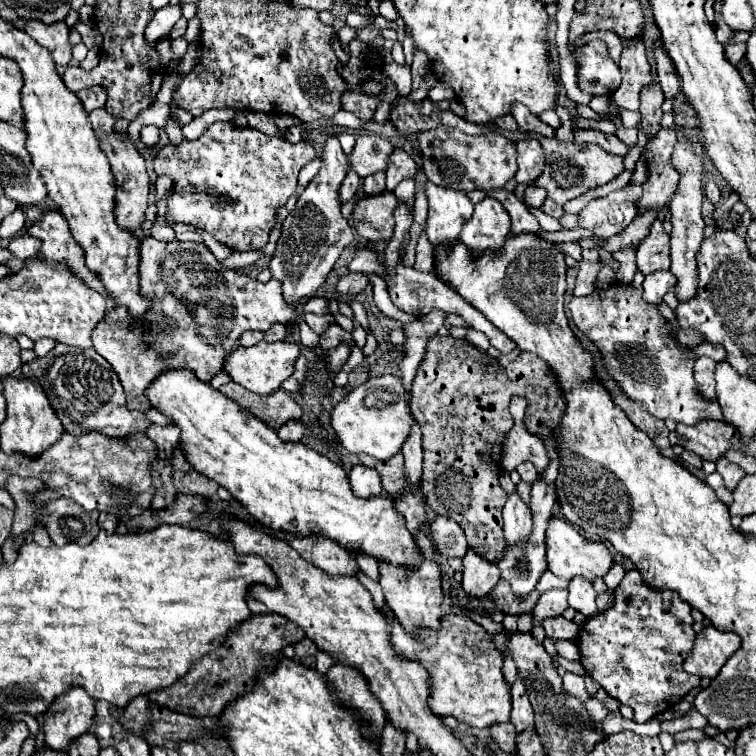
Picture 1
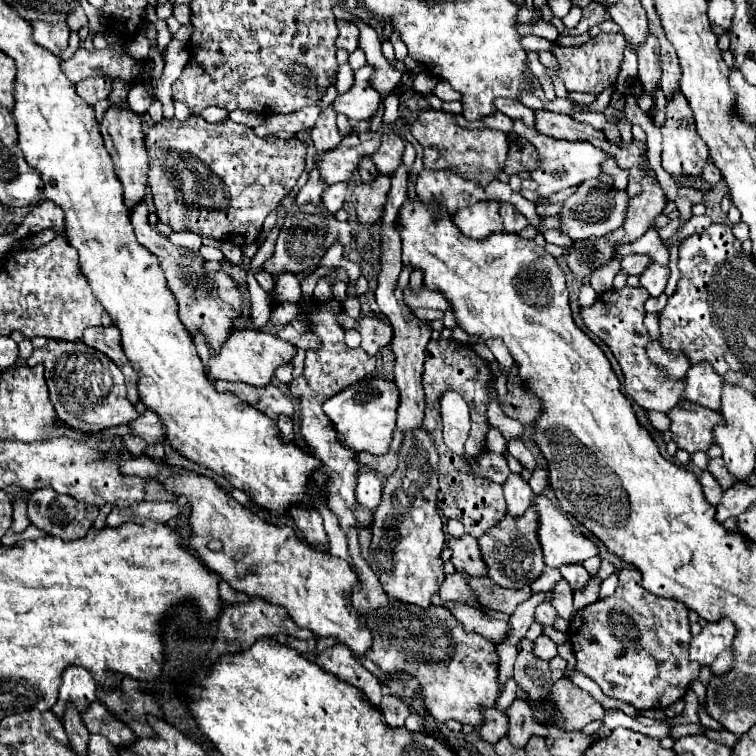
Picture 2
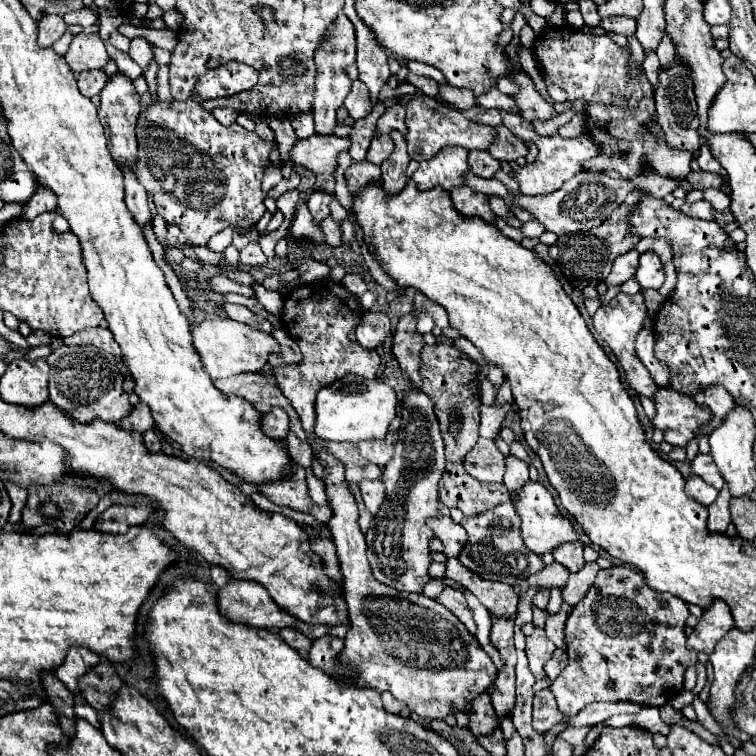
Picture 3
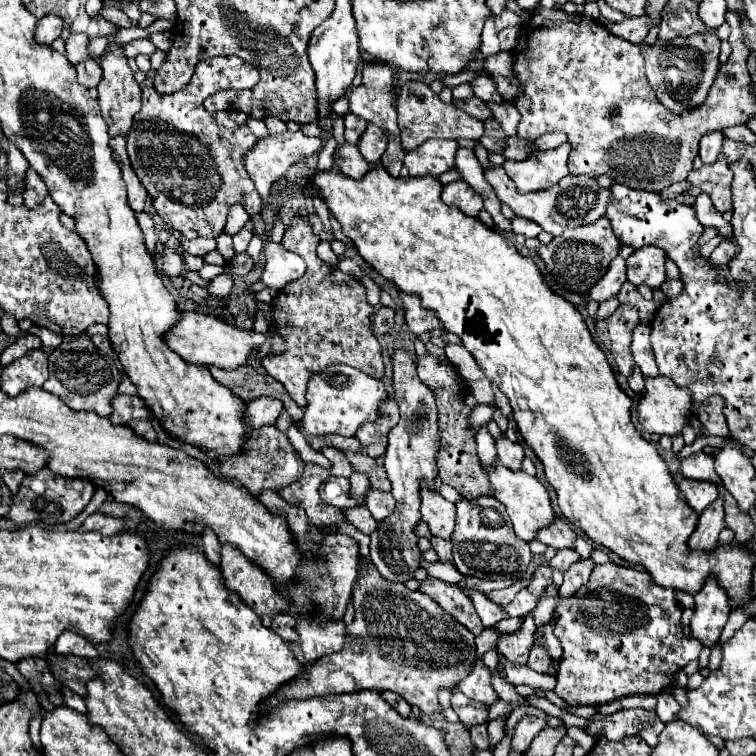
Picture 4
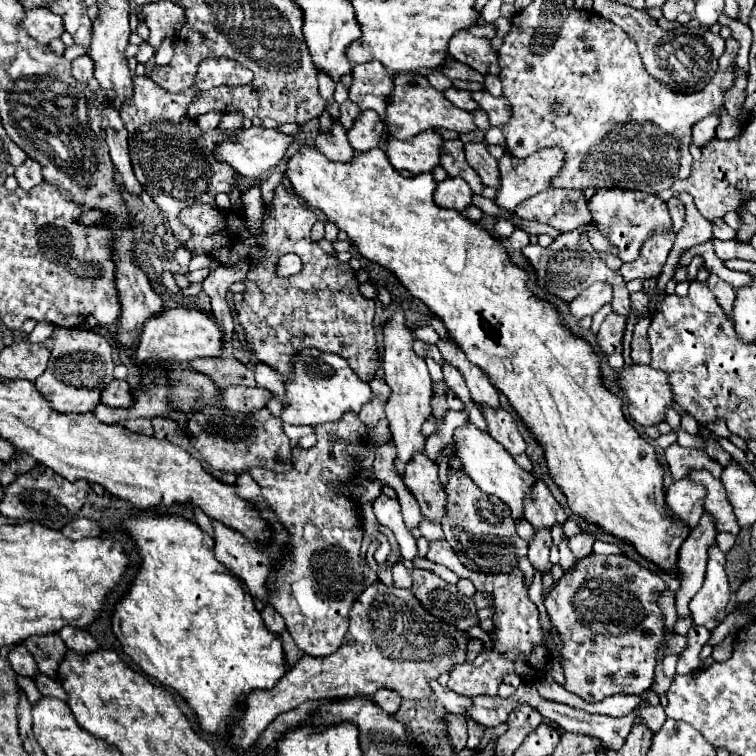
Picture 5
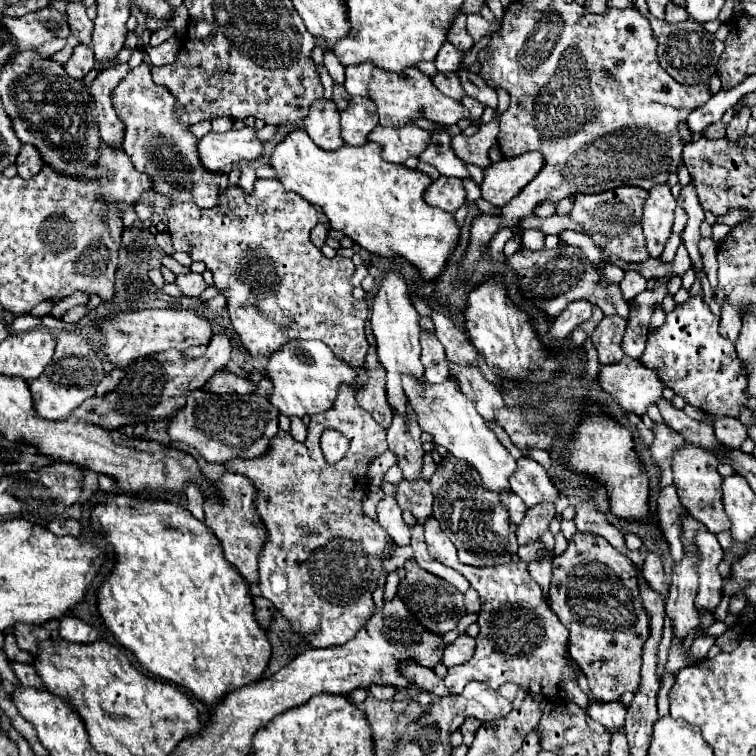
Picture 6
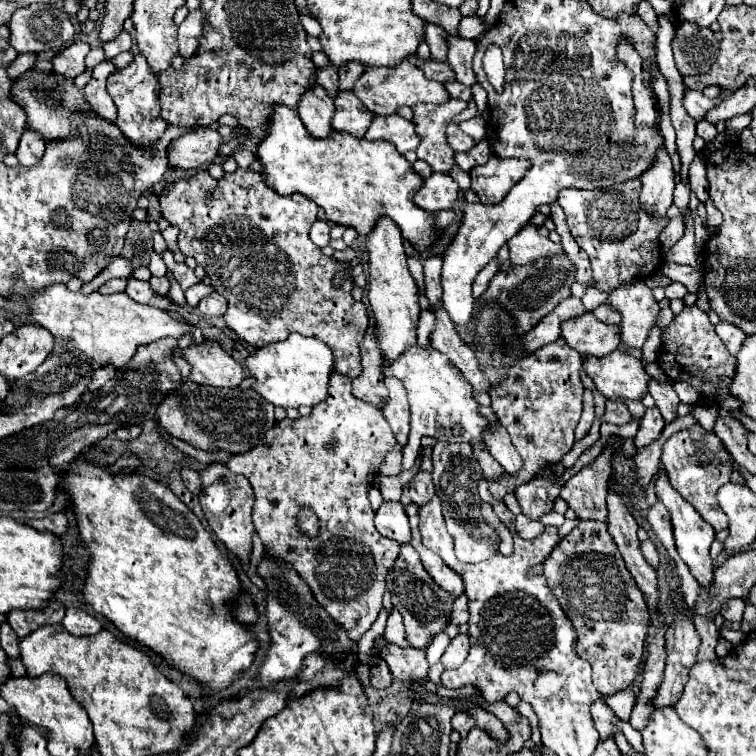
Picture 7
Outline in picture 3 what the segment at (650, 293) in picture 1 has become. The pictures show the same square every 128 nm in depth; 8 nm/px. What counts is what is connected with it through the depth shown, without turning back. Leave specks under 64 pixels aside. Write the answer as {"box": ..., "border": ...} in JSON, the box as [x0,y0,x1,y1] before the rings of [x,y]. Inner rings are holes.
{"box":[634,252,664,290],"border":[[[644,252],[640,256],[640,266],[638,266],[634,278],[640,282],[640,286],[644,290],[648,290],[648,288],[658,290],[664,282],[664,270],[662,270],[660,258],[654,252]]]}

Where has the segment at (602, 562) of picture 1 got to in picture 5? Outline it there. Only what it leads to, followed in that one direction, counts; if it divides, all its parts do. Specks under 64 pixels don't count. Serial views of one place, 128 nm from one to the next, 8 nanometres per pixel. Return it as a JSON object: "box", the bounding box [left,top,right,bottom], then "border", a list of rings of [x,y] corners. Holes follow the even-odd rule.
{"box":[454,424,536,522],"border":[[[474,424],[456,428],[454,444],[456,444],[454,452],[464,464],[464,474],[470,476],[482,492],[498,496],[510,508],[512,518],[516,522],[522,520],[524,518],[524,498],[526,498],[526,494],[532,494],[532,486],[534,486],[536,478],[530,472],[522,470],[514,462],[514,458],[508,456],[508,452],[504,452],[504,448],[496,440],[492,440],[490,434],[480,432]]]}

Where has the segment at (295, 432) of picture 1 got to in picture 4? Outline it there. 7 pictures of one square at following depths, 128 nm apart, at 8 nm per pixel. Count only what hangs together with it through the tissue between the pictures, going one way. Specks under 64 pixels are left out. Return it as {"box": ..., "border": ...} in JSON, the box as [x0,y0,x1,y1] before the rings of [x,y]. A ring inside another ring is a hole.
{"box":[246,398,282,428],"border":[[[272,398],[252,400],[252,404],[246,404],[246,422],[250,428],[274,426],[280,412],[282,412],[280,400],[272,400]]]}

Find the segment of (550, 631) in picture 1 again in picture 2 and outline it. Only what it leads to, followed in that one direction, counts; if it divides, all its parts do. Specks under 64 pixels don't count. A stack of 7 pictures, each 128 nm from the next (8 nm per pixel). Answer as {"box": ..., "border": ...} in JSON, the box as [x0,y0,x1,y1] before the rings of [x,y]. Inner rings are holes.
{"box":[536,604,556,626],"border":[[[540,604],[538,608],[536,608],[536,620],[540,622],[540,624],[544,624],[544,626],[554,626],[554,622],[556,622],[556,610],[552,608],[552,604]]]}

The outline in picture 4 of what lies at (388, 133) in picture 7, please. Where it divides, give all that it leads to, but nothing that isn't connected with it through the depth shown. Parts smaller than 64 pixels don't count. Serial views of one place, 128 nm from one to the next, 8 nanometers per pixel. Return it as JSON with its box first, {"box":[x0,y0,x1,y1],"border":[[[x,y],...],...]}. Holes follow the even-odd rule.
{"box":[404,140,458,176],"border":[[[428,140],[416,152],[408,152],[404,158],[404,166],[410,176],[434,176],[448,172],[454,168],[454,156],[458,152],[456,140]]]}

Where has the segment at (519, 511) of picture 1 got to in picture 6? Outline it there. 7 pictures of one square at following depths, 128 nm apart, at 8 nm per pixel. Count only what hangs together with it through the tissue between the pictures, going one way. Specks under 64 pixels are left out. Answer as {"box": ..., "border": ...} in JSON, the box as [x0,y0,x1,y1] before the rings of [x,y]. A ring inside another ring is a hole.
{"box":[450,364,554,471],"border":[[[450,364],[450,370],[456,374],[456,380],[460,384],[460,390],[476,404],[476,410],[480,416],[490,422],[496,420],[496,410],[504,408],[504,400],[500,392],[496,390],[494,384],[490,384],[478,368],[464,368],[464,366],[454,366]],[[529,448],[530,458],[541,463],[547,471],[551,471],[554,465],[554,460],[550,456],[548,451],[538,448]]]}

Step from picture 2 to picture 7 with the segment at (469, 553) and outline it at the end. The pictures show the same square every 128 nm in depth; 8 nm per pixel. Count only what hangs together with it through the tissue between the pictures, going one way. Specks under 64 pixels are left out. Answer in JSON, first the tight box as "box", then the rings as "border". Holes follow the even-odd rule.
{"box":[382,378,410,446],"border":[[[386,378],[384,382],[386,382],[390,396],[388,396],[388,404],[384,406],[382,414],[388,420],[394,436],[396,436],[396,442],[406,446],[408,432],[410,432],[410,406],[408,406],[406,390],[400,384],[400,380],[396,380],[396,378]]]}

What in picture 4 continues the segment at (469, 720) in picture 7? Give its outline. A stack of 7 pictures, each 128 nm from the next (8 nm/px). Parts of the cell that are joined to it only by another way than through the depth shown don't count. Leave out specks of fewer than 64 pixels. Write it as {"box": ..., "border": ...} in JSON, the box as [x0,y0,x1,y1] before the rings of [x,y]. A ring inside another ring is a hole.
{"box":[470,724,490,750],"border":[[[478,724],[470,728],[472,734],[472,742],[478,750],[490,750],[490,740],[488,740],[488,732],[486,732],[486,724]]]}

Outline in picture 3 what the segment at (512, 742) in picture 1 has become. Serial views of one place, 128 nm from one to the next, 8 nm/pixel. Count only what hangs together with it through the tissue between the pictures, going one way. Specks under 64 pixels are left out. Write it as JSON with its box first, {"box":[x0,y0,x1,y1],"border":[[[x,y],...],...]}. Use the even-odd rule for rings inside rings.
{"box":[470,694,500,738],"border":[[[480,694],[474,702],[472,702],[472,712],[470,716],[470,732],[478,738],[478,736],[486,736],[490,732],[494,732],[500,726],[500,718],[492,708],[490,696],[488,694]]]}

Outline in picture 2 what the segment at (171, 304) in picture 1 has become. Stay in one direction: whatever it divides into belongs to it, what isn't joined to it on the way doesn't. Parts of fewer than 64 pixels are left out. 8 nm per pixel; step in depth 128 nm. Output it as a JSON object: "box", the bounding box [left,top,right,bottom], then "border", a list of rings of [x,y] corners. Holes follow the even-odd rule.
{"box":[84,204,302,386],"border":[[[140,204],[140,208],[136,208],[136,212],[132,212],[130,220],[132,220],[138,242],[144,248],[148,248],[150,254],[154,254],[158,258],[160,268],[166,276],[168,288],[176,296],[178,314],[180,314],[180,320],[186,328],[186,332],[190,336],[194,336],[194,332],[200,330],[204,334],[208,346],[212,346],[218,352],[220,346],[226,342],[226,338],[234,332],[236,320],[242,318],[242,312],[244,312],[244,300],[242,300],[242,294],[240,294],[234,278],[222,270],[206,272],[204,270],[204,258],[198,252],[174,246],[174,244],[170,244],[170,240],[166,236],[158,234],[148,224],[148,206],[146,204]],[[278,276],[270,294],[272,304],[284,304],[284,302],[298,302],[302,296],[300,290],[300,278],[298,276]],[[212,304],[216,306],[216,310],[208,308]],[[114,324],[112,326],[106,326],[106,328],[104,326],[102,328],[98,328],[98,326],[88,328],[84,332],[84,344],[92,346],[92,348],[96,348],[100,352],[104,352],[122,370],[122,374],[126,376],[126,384],[128,386],[136,386],[138,384],[138,374],[130,366],[130,362],[128,362],[128,358],[124,354],[124,348],[122,348],[122,340],[118,336],[118,330],[112,332],[114,328],[116,328]]]}

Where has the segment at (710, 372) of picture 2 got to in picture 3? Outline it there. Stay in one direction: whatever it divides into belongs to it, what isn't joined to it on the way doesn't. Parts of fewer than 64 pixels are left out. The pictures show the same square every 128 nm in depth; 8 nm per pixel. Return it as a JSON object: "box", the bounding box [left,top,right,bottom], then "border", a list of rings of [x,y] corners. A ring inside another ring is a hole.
{"box":[694,384,734,436],"border":[[[710,384],[710,386],[702,388],[702,390],[694,396],[694,400],[706,404],[706,406],[712,410],[712,414],[714,414],[712,420],[708,422],[708,428],[704,428],[704,432],[700,432],[700,436],[712,432],[712,428],[714,428],[716,424],[720,424],[720,420],[724,420],[724,416],[732,410],[732,404],[734,404],[734,400],[732,400],[732,396],[728,394],[728,390],[726,390],[724,386],[720,386],[720,384]]]}

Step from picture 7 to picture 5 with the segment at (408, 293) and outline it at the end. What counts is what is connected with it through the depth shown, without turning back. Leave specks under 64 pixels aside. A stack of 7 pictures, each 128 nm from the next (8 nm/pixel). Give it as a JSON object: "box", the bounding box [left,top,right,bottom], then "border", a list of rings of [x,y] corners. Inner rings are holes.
{"box":[382,310,432,478],"border":[[[394,310],[394,314],[388,318],[384,326],[384,356],[382,356],[382,366],[384,366],[384,376],[386,384],[390,386],[391,394],[388,404],[386,404],[386,420],[388,420],[388,430],[392,436],[392,442],[396,446],[396,460],[394,460],[394,470],[400,478],[404,478],[404,468],[412,460],[416,452],[424,452],[426,436],[422,434],[422,424],[428,420],[432,408],[430,408],[430,398],[432,398],[432,378],[428,374],[428,368],[424,360],[412,350],[412,332],[406,330],[404,326],[404,310]]]}

